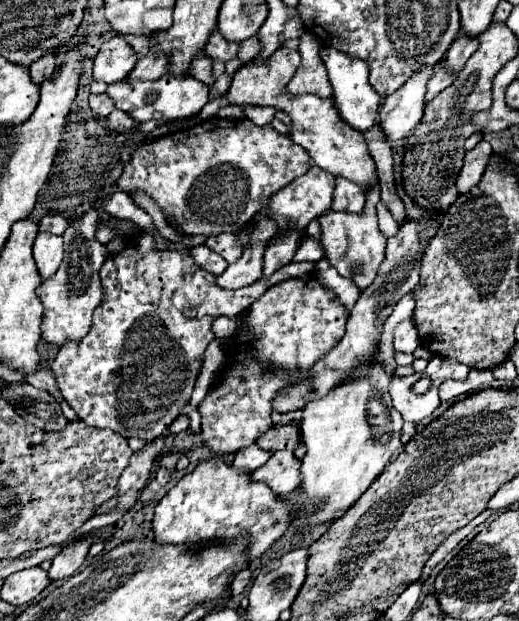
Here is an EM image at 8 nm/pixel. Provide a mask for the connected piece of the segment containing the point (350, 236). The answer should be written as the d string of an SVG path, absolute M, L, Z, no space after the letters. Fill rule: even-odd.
M374 181L368 188L368 200L366 200L366 206L360 214L328 210L318 218L320 228L322 228L324 256L328 258L330 266L334 266L338 270L340 276L352 278L360 290L364 290L364 288L368 288L368 284L372 284L372 280L376 278L378 266L384 260L386 236L378 228L378 218L376 218L376 204L378 202L380 202L380 186L378 181Z

